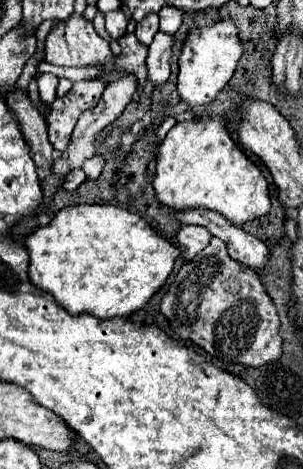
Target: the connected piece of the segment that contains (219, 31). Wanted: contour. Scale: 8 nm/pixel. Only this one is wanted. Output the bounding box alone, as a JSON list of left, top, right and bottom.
[177,22,243,106]

